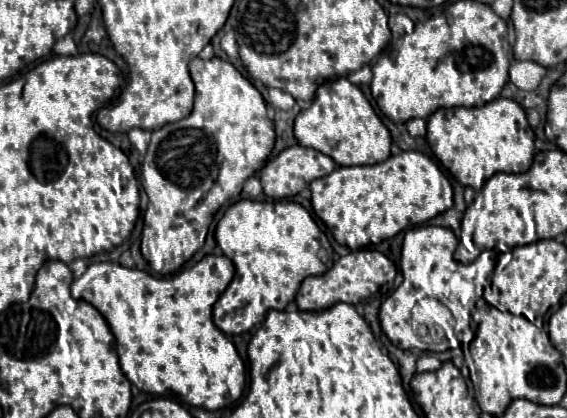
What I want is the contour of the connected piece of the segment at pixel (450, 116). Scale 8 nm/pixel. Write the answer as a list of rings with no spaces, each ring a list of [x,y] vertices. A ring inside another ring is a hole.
[[[495,99],[483,107],[453,107],[453,109],[437,109],[429,119],[427,119],[427,143],[433,149],[435,157],[441,161],[441,165],[463,185],[463,187],[473,187],[475,191],[481,191],[483,183],[493,177],[495,173],[525,173],[529,171],[535,155],[535,145],[533,145],[535,133],[527,123],[523,107],[513,101],[513,99]]]

